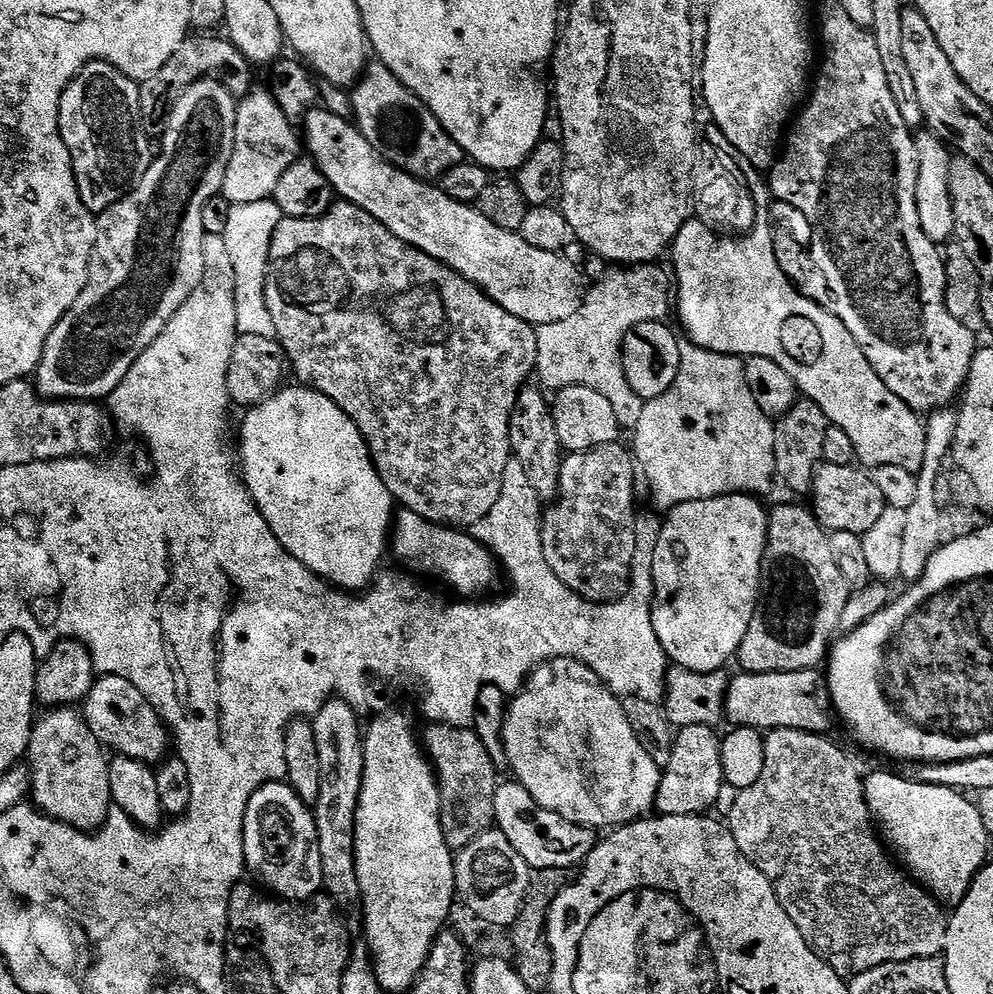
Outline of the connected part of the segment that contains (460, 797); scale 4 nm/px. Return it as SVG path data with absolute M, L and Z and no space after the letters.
M435 722L422 732L422 748L426 753L440 786L440 821L446 838L446 846L459 850L470 846L486 830L484 824L493 819L497 761L482 746L478 734L472 728L455 728Z

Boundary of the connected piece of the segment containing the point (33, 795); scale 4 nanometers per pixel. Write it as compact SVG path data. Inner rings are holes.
M75 707L54 708L43 713L45 716L32 725L32 737L28 743L26 764L32 774L30 800L46 816L53 816L64 824L79 828L81 832L92 832L103 826L108 820L108 813L113 811L110 794L109 757L106 749L90 730L83 715Z

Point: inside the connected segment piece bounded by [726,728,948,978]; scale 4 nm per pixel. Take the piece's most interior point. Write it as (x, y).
(805, 823)

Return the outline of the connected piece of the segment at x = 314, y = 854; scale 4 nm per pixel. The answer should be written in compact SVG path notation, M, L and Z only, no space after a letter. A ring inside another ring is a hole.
M287 782L276 783L263 784L252 795L246 806L246 814L244 815L244 863L247 871L251 875L253 872L261 880L259 883L279 899L293 902L311 900L324 888L320 843L316 833L316 818L313 809L304 804L302 798L298 798L296 791Z

